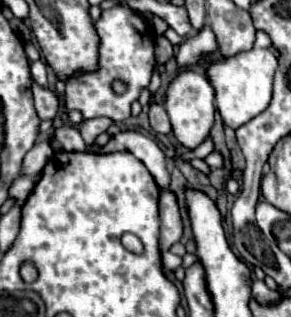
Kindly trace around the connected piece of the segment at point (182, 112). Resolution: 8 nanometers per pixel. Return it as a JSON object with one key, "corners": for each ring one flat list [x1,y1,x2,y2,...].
{"corners":[[199,70,179,72,167,88,165,110,171,118,175,138,187,148,197,148,207,138,207,134,213,126,213,116,215,116,215,92,213,92,209,78]]}

